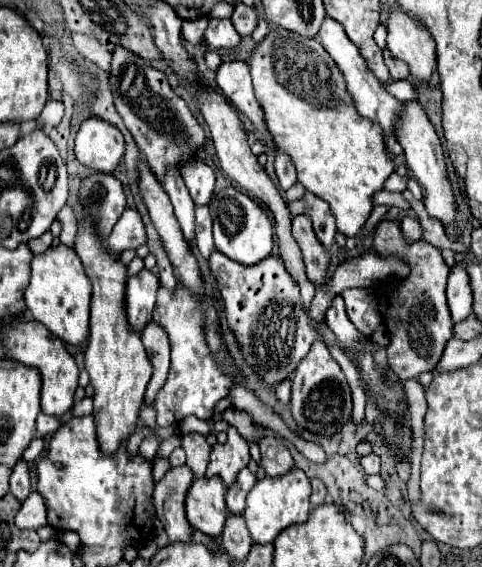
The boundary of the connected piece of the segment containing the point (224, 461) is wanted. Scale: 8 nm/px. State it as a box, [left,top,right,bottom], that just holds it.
[205,427,251,487]

